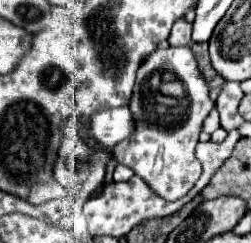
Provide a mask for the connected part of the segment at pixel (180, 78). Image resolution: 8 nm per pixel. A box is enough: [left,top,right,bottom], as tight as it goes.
[112,46,214,200]

